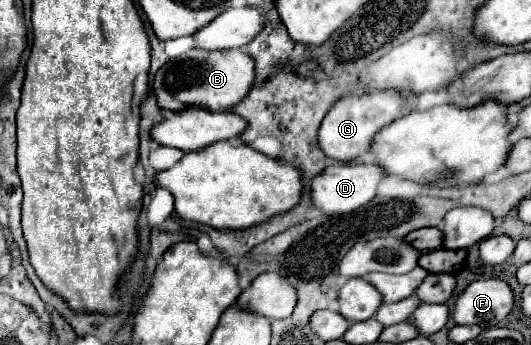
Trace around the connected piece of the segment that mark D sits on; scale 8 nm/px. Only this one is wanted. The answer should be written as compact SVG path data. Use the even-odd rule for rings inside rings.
M334 164L322 170L318 176L312 178L312 206L324 214L348 214L360 206L366 206L376 196L376 186L386 174L376 164Z

